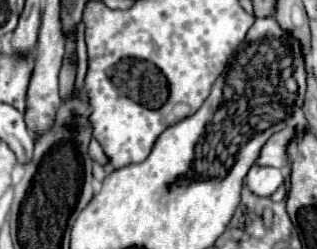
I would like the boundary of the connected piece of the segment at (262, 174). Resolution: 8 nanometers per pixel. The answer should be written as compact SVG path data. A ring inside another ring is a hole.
M252 165L246 175L248 189L258 197L270 197L284 183L284 171L276 167Z

